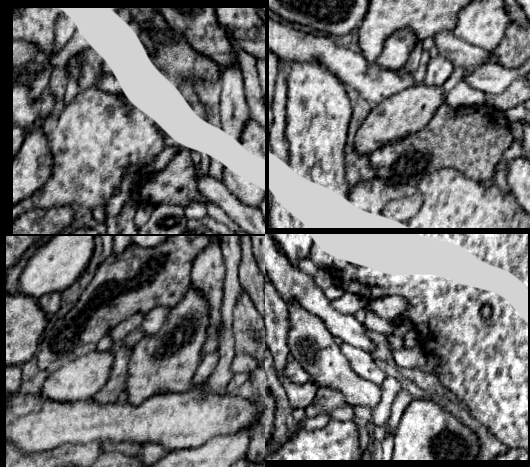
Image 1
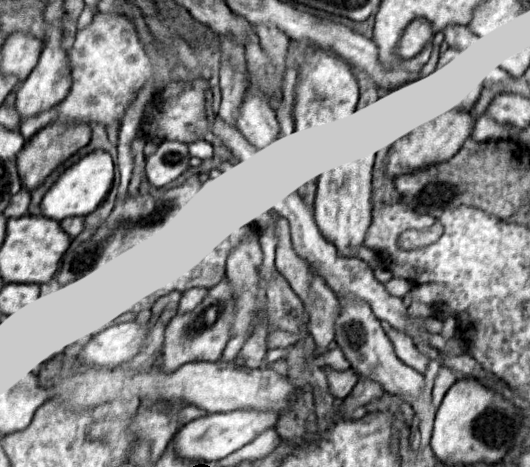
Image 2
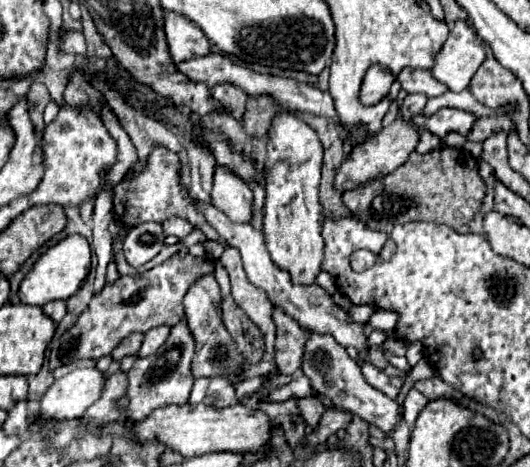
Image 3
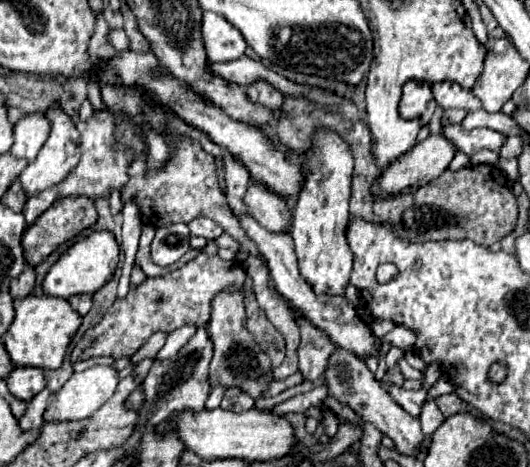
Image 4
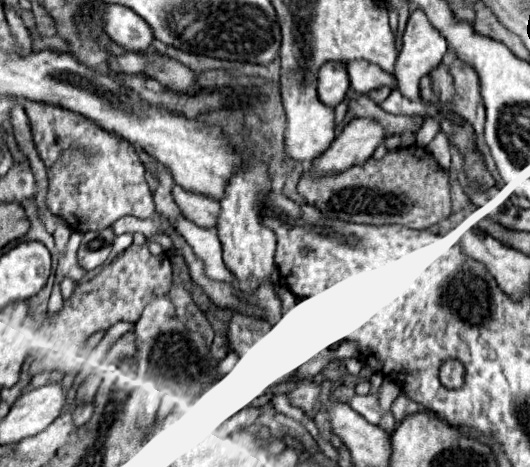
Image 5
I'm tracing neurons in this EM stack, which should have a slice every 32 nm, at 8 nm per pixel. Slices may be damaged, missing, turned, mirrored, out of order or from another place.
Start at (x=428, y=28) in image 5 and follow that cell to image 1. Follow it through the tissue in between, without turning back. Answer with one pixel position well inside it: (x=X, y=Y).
(x=482, y=23)

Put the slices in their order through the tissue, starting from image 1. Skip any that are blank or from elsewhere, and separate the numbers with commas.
1, 2, 3, 4, 5

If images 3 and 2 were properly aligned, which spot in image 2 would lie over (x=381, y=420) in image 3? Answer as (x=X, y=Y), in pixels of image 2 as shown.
(x=409, y=396)

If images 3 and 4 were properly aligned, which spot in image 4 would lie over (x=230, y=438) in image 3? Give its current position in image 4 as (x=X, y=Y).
(x=246, y=443)

